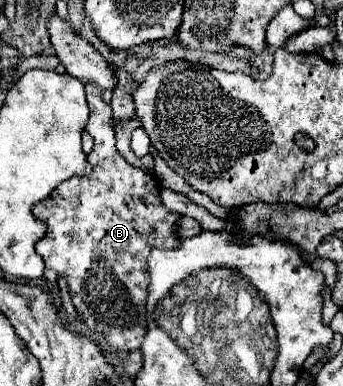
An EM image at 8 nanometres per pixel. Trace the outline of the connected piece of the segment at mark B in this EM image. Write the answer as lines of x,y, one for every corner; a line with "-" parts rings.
84,84
90,106
90,118
86,132
94,138
94,148
88,154
92,172
86,176
74,176
64,180
48,200
38,202
32,214
48,222
46,236
36,244
36,252
42,256
46,268
56,270
68,280
70,296
76,312
82,316
90,330
98,330
108,338
108,344
116,350
140,350
146,334
146,258
148,248
176,248
178,236
178,212
170,212
160,200
160,182
152,172
134,168
116,150
116,138
112,130
112,108
102,100
102,88
96,84

